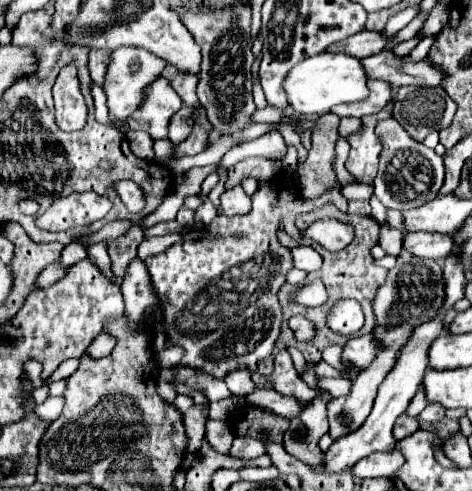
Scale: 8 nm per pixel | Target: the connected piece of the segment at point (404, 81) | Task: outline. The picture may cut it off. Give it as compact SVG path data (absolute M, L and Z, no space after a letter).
M380 51L376 55L360 59L368 79L382 79L392 83L394 87L402 85L428 85L440 87L440 73L432 69L426 61L418 63L404 63L402 59L394 57L392 51Z

